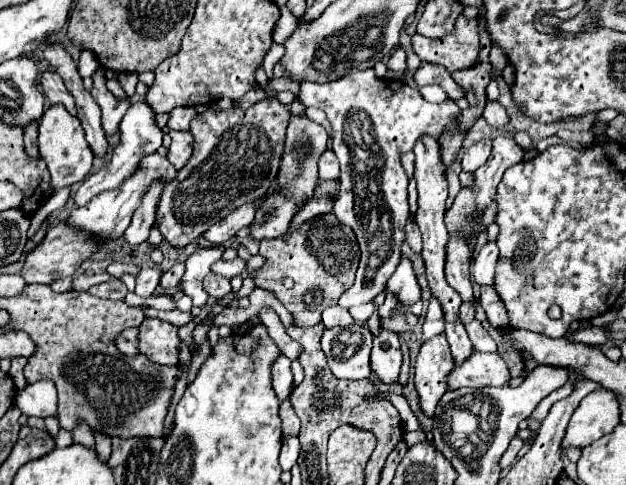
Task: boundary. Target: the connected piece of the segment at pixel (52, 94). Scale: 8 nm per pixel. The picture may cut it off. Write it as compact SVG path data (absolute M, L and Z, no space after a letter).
M48 69L48 71L42 71L40 73L40 87L44 91L44 97L50 101L50 103L62 103L72 115L76 115L76 109L74 109L74 99L72 95L68 93L66 85L64 85L64 79L60 75L56 75L54 69Z

